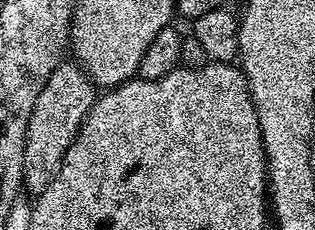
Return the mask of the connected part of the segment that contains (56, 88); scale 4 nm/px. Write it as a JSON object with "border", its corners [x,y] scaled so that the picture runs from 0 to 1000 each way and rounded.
{"border":[[[197,265],[171,300],[171,317],[159,317],[146,370],[133,370],[133,404],[121,404],[121,439],[108,439],[108,474],[95,491],[83,561],[76,813],[86,826],[124,839],[149,822],[159,787],[171,787],[203,670],[222,648],[235,596],[251,578],[308,426],[305,365],[251,274]]]}

